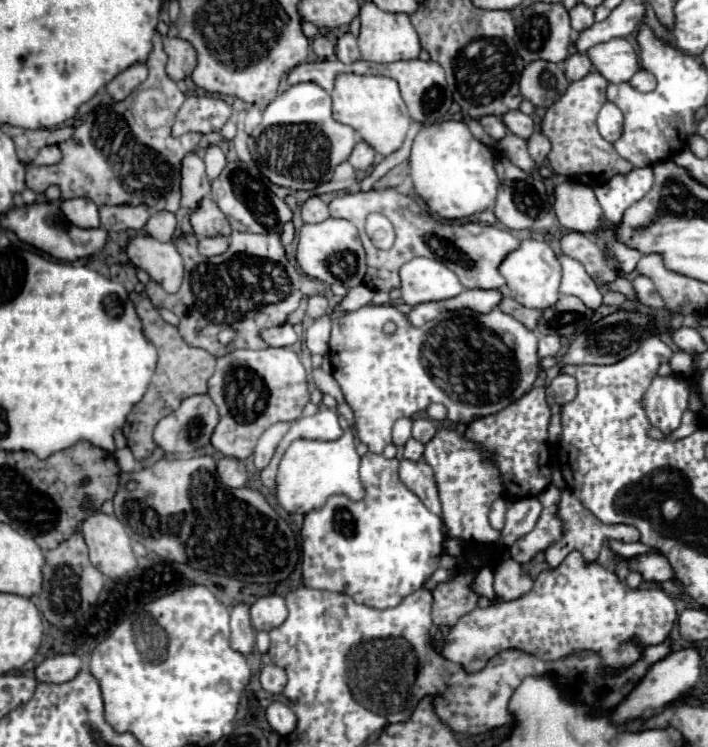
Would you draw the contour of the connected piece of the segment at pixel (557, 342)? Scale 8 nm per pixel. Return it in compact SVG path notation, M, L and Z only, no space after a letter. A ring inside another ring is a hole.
M545 335L539 339L539 351L537 355L543 359L543 357L549 357L549 355L557 355L561 351L561 339L559 335Z

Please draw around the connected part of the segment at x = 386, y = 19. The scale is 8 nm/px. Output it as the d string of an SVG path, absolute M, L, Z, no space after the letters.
M363 3L361 13L361 33L359 33L359 49L361 57L371 63L391 63L391 61L401 61L401 59L417 59L421 45L419 45L419 35L415 27L409 21L409 15L405 13L391 13L391 11L381 11L375 3Z

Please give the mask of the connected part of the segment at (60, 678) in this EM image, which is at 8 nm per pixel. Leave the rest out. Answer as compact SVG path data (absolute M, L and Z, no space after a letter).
M69 653L69 655L57 655L57 657L49 657L45 659L37 669L35 669L35 677L37 681L43 683L65 683L69 679L73 679L83 667L81 657Z

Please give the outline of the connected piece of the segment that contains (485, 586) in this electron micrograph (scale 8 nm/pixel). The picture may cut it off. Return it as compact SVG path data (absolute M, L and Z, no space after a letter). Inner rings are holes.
M481 569L477 579L473 581L473 589L481 595L481 597L487 597L491 601L497 599L495 591L493 591L493 571L491 569Z

